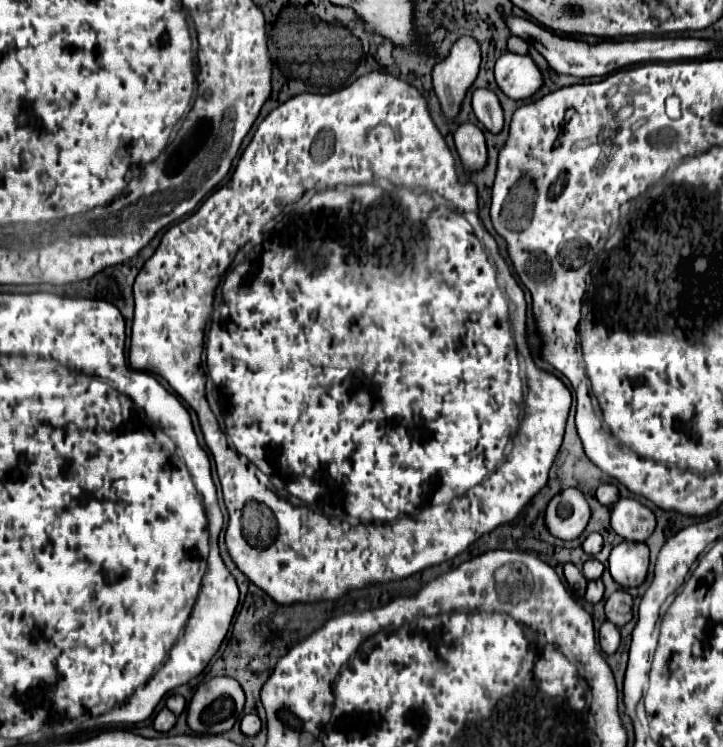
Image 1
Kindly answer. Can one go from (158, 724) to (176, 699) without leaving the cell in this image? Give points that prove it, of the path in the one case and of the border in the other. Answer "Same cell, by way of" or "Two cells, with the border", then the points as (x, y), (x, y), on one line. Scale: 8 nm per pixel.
Two cells, with the border (166, 707), (169, 708), (169, 710), (171, 710), (171, 712), (173, 712), (173, 714), (176, 714), (178, 717)

